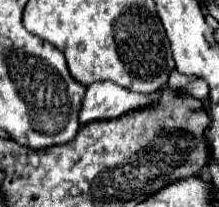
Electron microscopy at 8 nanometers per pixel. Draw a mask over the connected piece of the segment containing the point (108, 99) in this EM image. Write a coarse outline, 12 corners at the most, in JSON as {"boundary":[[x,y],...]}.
{"boundary":[[113,81],[87,87],[79,121],[113,119],[151,103]]}

